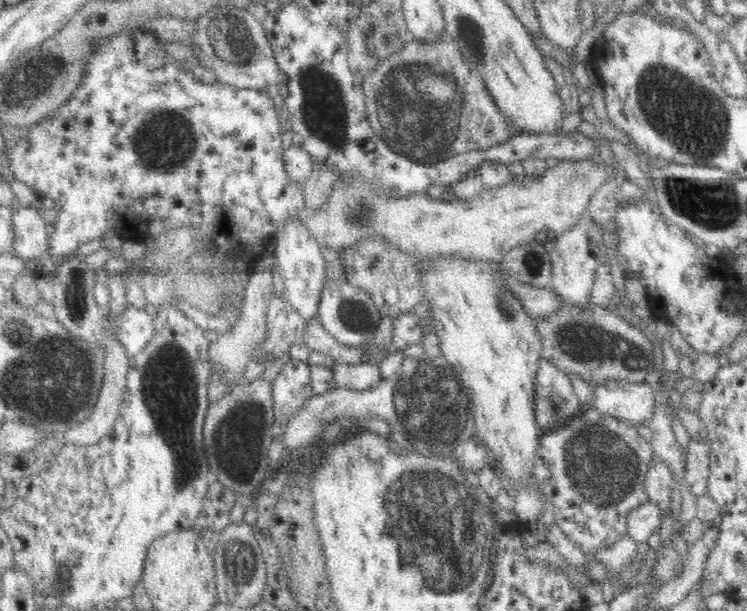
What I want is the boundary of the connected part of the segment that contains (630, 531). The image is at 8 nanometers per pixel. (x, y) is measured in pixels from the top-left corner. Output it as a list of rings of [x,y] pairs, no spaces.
[[[650,500],[631,508],[626,515],[628,543],[655,540],[662,518],[661,508]]]

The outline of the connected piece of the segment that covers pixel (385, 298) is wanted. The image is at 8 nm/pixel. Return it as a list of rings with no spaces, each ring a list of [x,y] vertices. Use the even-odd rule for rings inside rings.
[[[368,236],[358,240],[358,244],[342,250],[344,278],[348,283],[368,292],[376,311],[381,316],[396,318],[403,313],[412,312],[414,306],[422,302],[421,289],[418,288],[416,257],[401,251],[382,236]]]

